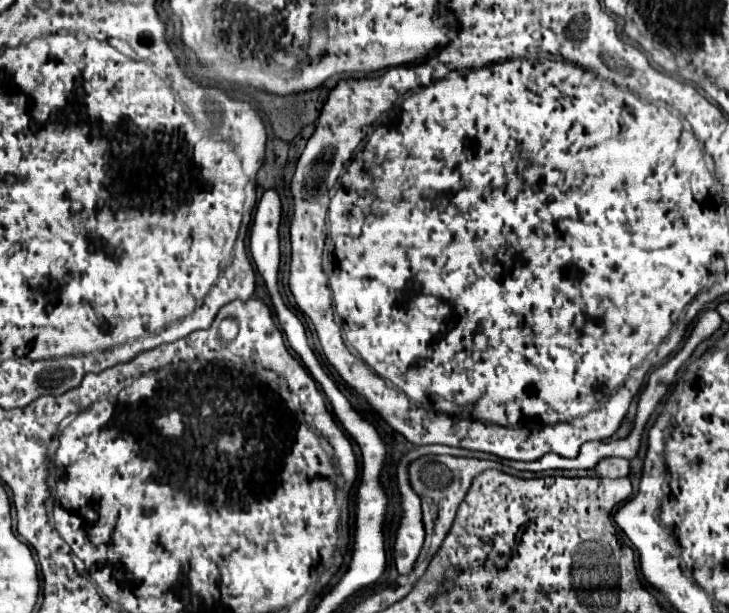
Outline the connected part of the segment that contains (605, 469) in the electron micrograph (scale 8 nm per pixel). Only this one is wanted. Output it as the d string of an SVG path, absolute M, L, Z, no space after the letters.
M606 458L606 460L598 462L598 466L594 466L594 470L588 470L586 474L618 478L618 476L626 476L628 472L630 472L630 462L628 460L624 460L624 458Z

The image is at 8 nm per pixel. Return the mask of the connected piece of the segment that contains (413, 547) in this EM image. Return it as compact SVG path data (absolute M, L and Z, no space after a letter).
M434 444L434 446L414 446L410 452L406 452L398 466L396 466L396 486L398 486L398 492L400 492L400 498L402 498L402 516L400 516L400 522L398 522L398 530L396 530L396 542L394 542L394 562L396 562L396 568L400 574L408 574L412 570L412 564L416 562L418 558L418 552L422 548L422 542L424 542L424 526L422 526L422 512L420 512L420 498L416 496L416 492L410 488L408 484L408 476L406 476L406 466L408 462L424 456L424 454L450 454L450 456L472 456L470 450L462 450L462 448L452 448L452 446L442 446L442 444Z

